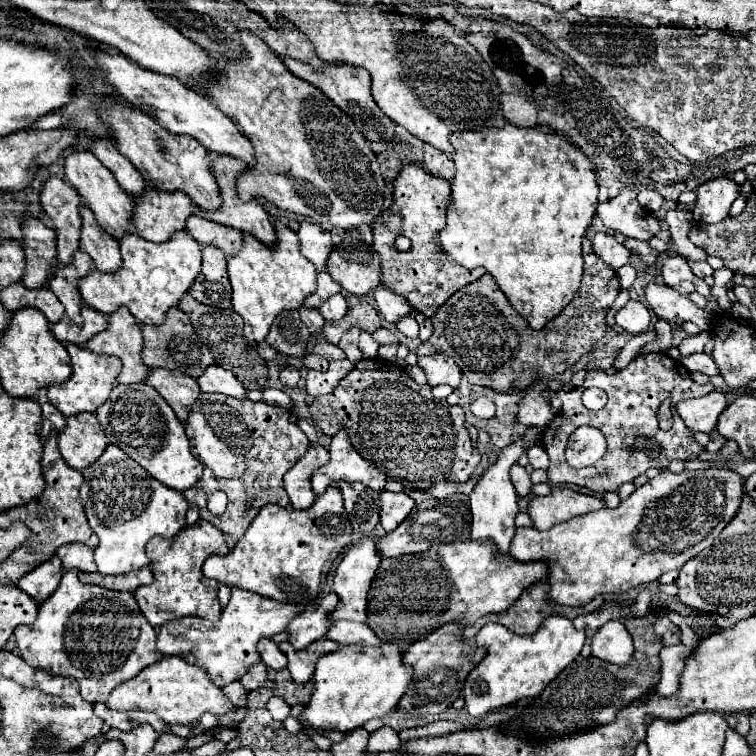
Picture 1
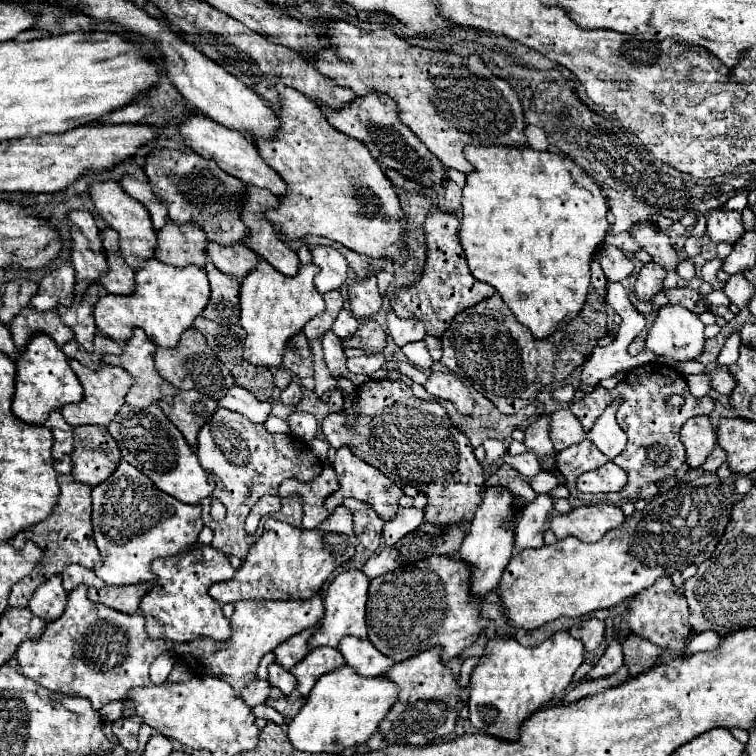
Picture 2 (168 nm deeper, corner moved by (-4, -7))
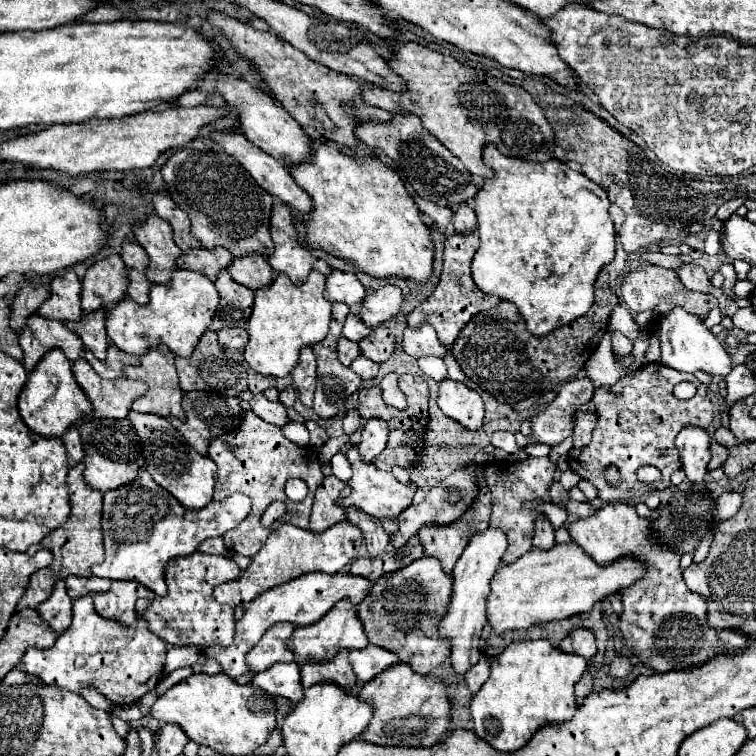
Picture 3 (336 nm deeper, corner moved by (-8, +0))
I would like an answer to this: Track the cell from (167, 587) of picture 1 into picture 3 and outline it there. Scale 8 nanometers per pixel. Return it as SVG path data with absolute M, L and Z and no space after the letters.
M195 551L187 559L173 559L167 565L165 579L169 593L161 599L137 601L137 613L147 621L149 629L171 647L213 647L231 645L235 637L235 617L231 605L215 603L213 587L241 577L241 569L233 559L223 555L205 555Z

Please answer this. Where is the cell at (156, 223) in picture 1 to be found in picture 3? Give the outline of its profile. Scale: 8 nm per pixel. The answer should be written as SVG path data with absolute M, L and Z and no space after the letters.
M195 249L179 259L179 269L199 271L199 273L207 275L211 281L215 281L217 275L231 265L231 261L233 261L233 255L227 249L223 249L223 251Z

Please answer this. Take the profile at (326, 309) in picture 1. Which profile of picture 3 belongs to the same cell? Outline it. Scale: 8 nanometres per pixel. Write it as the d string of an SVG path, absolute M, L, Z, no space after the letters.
M349 313L349 315L347 315L347 321L345 321L345 325L343 325L343 337L359 343L359 341L367 339L369 335L371 335L371 329L369 329L359 317L355 317L353 313Z

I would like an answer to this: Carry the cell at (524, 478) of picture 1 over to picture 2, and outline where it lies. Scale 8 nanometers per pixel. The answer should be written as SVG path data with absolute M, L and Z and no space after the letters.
M537 494L533 502L527 502L525 506L521 506L517 534L515 534L515 550L539 548L543 544L545 522L551 510L553 510L553 504L549 494Z

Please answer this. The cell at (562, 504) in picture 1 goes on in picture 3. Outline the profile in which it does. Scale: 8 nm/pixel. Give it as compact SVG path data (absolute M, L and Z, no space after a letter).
M609 503L597 515L579 519L569 525L571 539L595 559L597 565L609 565L623 557L639 559L647 569L645 575L631 587L619 591L623 611L619 615L619 629L631 653L655 673L679 671L699 667L717 655L733 655L735 649L717 637L717 629L707 623L707 599L687 589L679 559L681 553L673 547L663 547L651 541L651 521L635 513L633 505Z

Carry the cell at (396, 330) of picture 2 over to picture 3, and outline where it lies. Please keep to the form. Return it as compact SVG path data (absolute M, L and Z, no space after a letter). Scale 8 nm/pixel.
M423 325L419 331L407 327L403 333L403 349L407 355L411 355L415 359L427 357L427 355L443 359L447 353L451 353L451 349L439 341L439 337L431 325Z

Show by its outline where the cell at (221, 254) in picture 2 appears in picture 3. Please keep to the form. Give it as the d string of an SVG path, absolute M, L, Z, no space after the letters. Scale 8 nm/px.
M247 255L243 259L235 259L229 267L229 273L237 283L245 285L251 291L265 289L275 281L275 271L261 255Z

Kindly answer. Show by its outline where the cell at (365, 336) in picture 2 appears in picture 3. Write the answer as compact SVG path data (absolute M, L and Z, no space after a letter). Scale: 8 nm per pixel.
M383 325L383 327L373 329L371 339L365 339L363 343L359 343L359 347L361 347L361 355L365 355L367 359L371 359L375 363L383 363L395 351L395 337Z

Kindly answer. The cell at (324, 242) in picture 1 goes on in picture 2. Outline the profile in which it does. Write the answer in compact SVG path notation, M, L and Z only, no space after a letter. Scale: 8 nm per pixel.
M309 246L313 254L313 262L321 268L315 278L315 288L325 294L329 290L343 290L349 278L349 264L345 256L331 246Z

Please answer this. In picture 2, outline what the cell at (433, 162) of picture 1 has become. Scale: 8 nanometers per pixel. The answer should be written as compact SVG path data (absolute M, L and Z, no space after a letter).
M451 178L445 180L445 200L447 200L447 210L449 212L459 210L459 206L461 206L461 188Z

